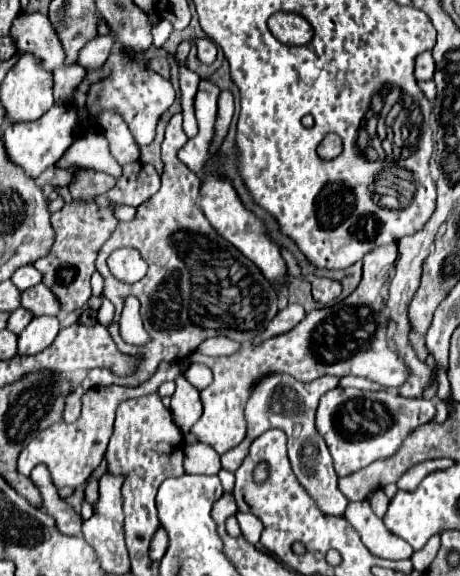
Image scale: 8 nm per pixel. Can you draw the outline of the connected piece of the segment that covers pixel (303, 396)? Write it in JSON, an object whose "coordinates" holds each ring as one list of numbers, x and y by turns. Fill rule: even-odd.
{"coordinates":[[269,374,265,378,261,378,257,382,257,386,253,388,253,394,247,402,245,408,245,418,247,418,247,436,249,438,257,438,261,432,269,430,269,428,281,428,287,434,287,452,291,463,292,470,299,482,307,490,310,496,315,498,315,502,319,504,319,508,325,514,333,514,333,516,341,516,349,504,349,500,345,498,345,494,341,494,339,486,337,486,337,472,333,468,333,458,329,454,329,448,325,446,325,440,321,438,321,434,315,428,315,412,319,406,319,398,337,386,343,388,361,388,361,390,381,390,385,386,377,384,377,382,369,382,369,378,351,378,345,376,341,378,333,378,333,376,321,376,309,384,303,384,299,380,295,380,289,374],[309,454,309,470,301,469,301,458]]}

